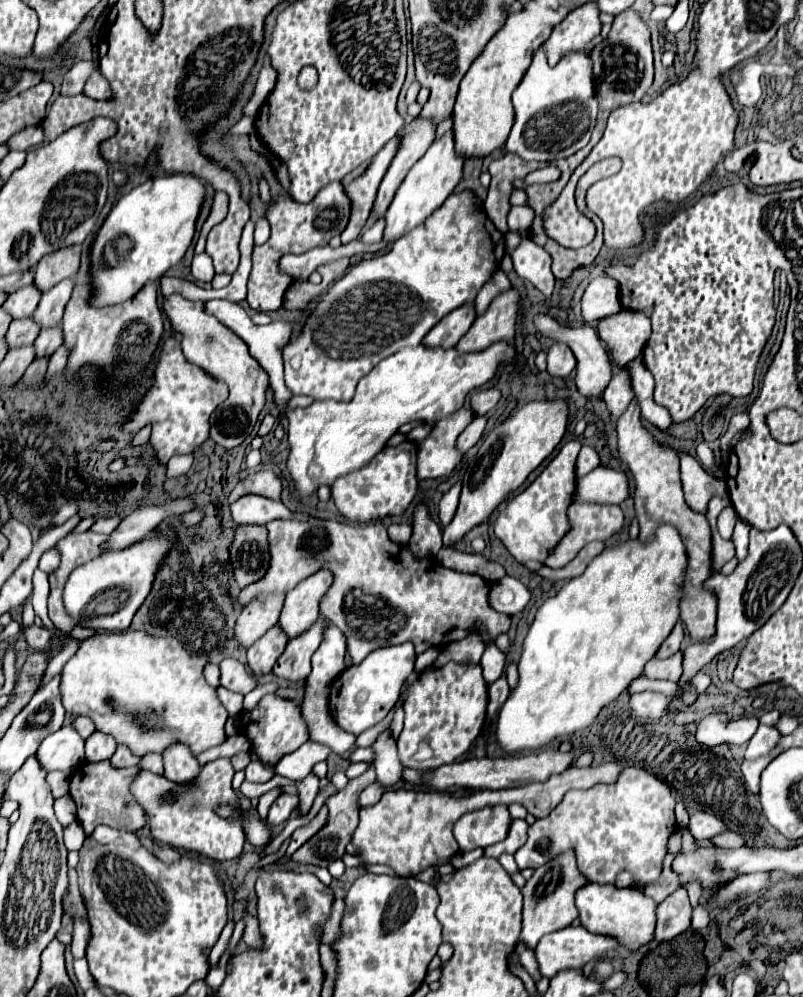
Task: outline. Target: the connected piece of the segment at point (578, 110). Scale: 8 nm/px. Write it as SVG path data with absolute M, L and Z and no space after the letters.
M539 48L533 54L533 62L521 84L513 92L513 106L515 124L507 138L507 152L513 152L523 160L551 162L573 156L577 150L585 148L599 110L589 54L571 52L571 56L563 56L563 60L551 68L543 48Z

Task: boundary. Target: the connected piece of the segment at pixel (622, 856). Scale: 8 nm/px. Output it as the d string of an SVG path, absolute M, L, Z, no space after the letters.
M625 768L615 784L597 784L589 790L567 792L563 802L547 818L537 820L529 828L529 838L525 846L515 852L515 862L519 870L525 870L525 868L537 870L551 858L559 856L561 852L575 848L577 866L589 878L589 882L609 884L615 880L619 872L627 870L635 876L635 882L643 886L661 874L661 864L667 854L667 840L677 828L673 808L675 808L675 798L665 782L647 774L641 768Z

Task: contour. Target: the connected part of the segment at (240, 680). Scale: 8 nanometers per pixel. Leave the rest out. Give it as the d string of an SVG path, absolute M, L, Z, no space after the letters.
M225 658L221 662L221 686L225 686L231 692L239 692L239 694L249 694L255 686L257 686L257 678L247 672L247 668L233 660L233 658Z

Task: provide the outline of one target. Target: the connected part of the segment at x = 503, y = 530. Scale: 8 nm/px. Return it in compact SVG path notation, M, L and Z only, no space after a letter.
M579 440L567 442L559 454L545 466L545 470L529 484L521 494L513 496L507 502L507 508L503 508L493 524L495 536L505 544L509 554L517 562L525 560L537 560L537 562L527 562L525 566L538 571L543 567L543 562L559 544L559 540L569 532L569 518L567 518L567 508L571 506L571 496L575 492L575 460L581 450Z

